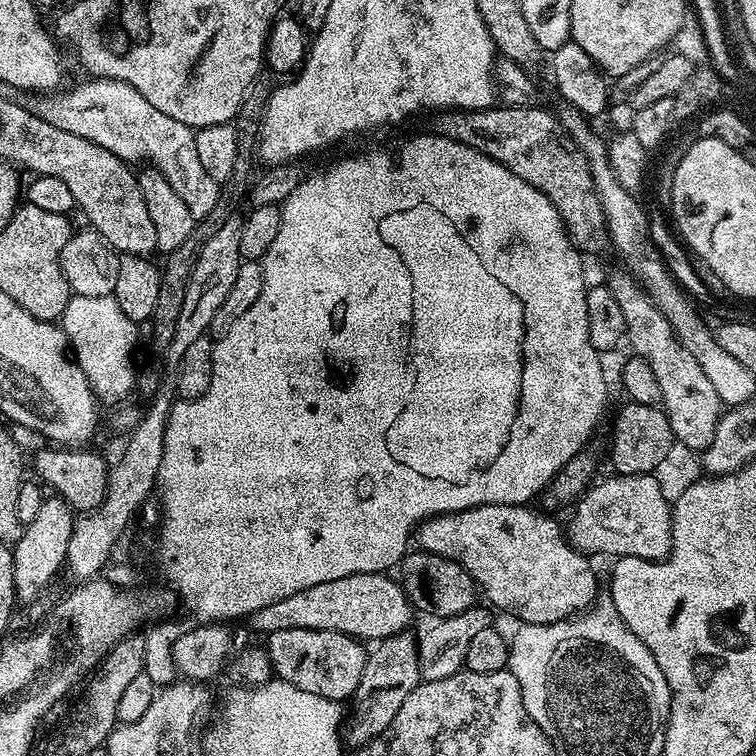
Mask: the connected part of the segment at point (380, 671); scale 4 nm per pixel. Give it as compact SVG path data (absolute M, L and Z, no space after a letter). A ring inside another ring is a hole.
M411 631L399 632L390 638L382 638L375 641L367 649L368 657L366 666L362 666L362 682L358 682L358 690L354 699L351 701L352 712L350 708L350 720L352 716L352 725L347 725L346 740L352 743L352 746L363 746L369 744L376 736L383 735L394 722L394 714L398 714L402 702L410 698L413 690L422 683L420 679L420 667L418 658L420 657L420 646L417 637Z

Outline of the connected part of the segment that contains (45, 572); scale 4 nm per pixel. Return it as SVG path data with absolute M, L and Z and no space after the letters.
M52 494L44 501L44 505L34 514L34 518L29 524L24 525L24 533L17 538L15 544L11 545L12 565L14 566L14 590L17 601L36 600L40 596L40 591L51 582L56 576L56 571L65 567L68 558L68 547L70 546L70 534L72 533L72 522L74 510L61 497Z

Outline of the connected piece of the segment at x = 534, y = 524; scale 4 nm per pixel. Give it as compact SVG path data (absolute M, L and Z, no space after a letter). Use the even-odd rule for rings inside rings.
M483 504L477 508L467 508L461 512L443 512L440 516L432 516L428 520L423 520L415 529L414 540L415 543L420 543L417 544L419 551L438 554L442 558L450 558L454 562L458 562L458 566L465 568L473 580L476 581L476 587L482 593L483 599L485 596L489 600L487 603L493 609L501 608L502 611L509 612L512 616L517 616L517 621L526 624L553 624L559 620L567 620L570 616L587 612L598 599L598 593L596 593L596 572L592 569L593 561L569 544L562 524L559 524L556 520L551 520L548 516L543 516L540 512L531 512L530 509L531 507L522 504Z

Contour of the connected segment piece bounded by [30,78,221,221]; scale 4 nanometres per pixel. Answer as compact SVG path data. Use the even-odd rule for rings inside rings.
M103 78L85 81L85 84L65 87L33 99L36 101L31 101L32 113L50 122L50 126L58 126L58 130L78 134L78 138L86 138L110 150L110 154L122 158L127 164L136 166L139 160L148 160L144 162L161 172L166 182L174 186L174 191L182 197L182 202L186 202L194 219L206 218L218 201L221 181L206 174L198 158L195 131L182 122L174 122L170 114L162 114L162 110L150 106L150 102L126 82Z

